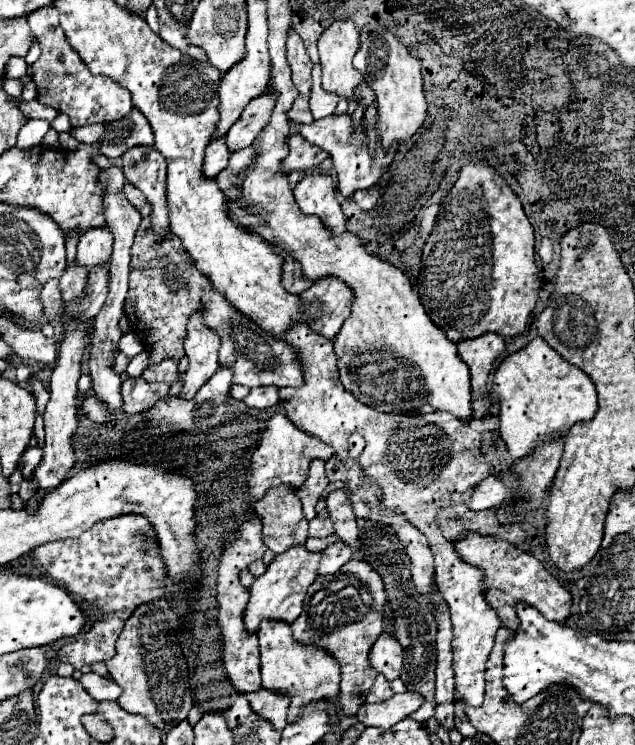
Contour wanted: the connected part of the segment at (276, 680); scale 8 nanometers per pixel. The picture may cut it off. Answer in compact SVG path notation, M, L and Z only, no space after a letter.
M262 620L258 628L258 640L260 640L260 672L262 672L262 686L268 690L290 694L290 710L288 710L288 722L294 722L294 718L300 712L302 704L308 704L312 700L328 700L332 712L332 722L338 724L336 714L336 694L339 693L340 668L338 660L332 658L328 652L316 648L314 644L300 644L292 636L292 628L288 622L282 620Z

